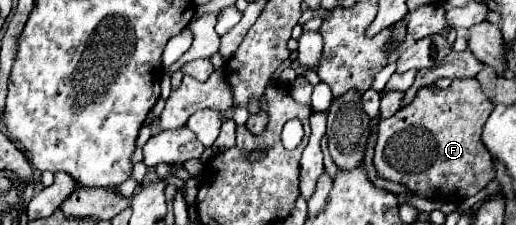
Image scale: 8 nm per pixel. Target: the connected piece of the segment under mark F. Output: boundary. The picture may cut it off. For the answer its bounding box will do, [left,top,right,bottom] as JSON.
[374,79,496,203]

